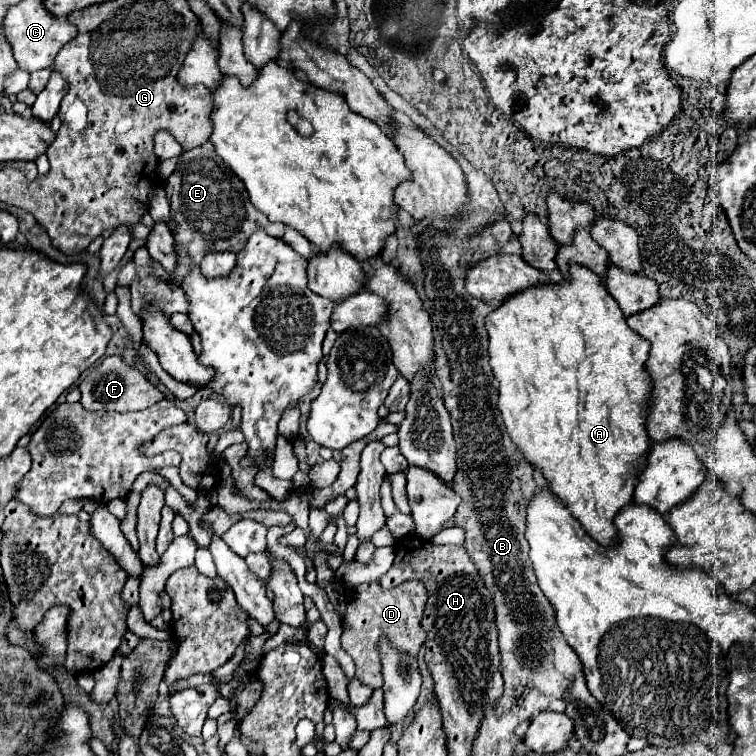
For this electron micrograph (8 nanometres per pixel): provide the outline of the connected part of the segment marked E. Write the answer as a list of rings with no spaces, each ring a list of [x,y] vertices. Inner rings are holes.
[[[212,143],[184,151],[176,171],[166,179],[164,189],[172,205],[172,219],[178,221],[176,245],[186,245],[186,249],[180,251],[186,253],[186,257],[194,257],[194,263],[200,263],[206,251],[242,251],[248,235],[260,229],[270,231],[272,237],[284,235],[284,223],[268,221],[268,217],[250,203],[244,183],[214,153]]]

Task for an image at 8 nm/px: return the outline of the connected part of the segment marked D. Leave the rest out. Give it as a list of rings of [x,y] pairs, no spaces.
[[[406,581],[394,589],[382,589],[378,583],[360,583],[352,587],[342,619],[342,649],[354,659],[356,675],[366,685],[382,685],[382,665],[378,655],[378,639],[384,637],[394,649],[416,655],[426,641],[426,631],[420,625],[426,607],[426,589],[422,581]]]

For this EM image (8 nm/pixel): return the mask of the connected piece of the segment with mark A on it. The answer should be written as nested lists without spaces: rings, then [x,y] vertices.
[[[580,265],[570,267],[570,279],[562,279],[552,285],[542,285],[542,287],[532,287],[524,293],[516,293],[510,299],[506,299],[496,311],[492,311],[486,319],[486,331],[490,335],[490,367],[494,371],[494,377],[498,381],[498,409],[502,413],[506,431],[518,451],[522,451],[522,457],[532,465],[538,467],[544,479],[548,481],[548,489],[562,501],[564,507],[568,507],[570,515],[580,521],[580,525],[588,531],[588,535],[600,543],[602,547],[612,547],[618,539],[618,529],[614,527],[614,517],[632,503],[634,499],[634,487],[638,483],[640,471],[646,467],[646,457],[650,451],[650,437],[646,431],[646,415],[648,415],[648,401],[650,401],[650,391],[652,391],[652,379],[650,373],[646,371],[646,359],[650,353],[650,343],[636,335],[628,325],[626,317],[622,317],[622,311],[618,303],[612,299],[608,293],[606,285],[602,279]]]

